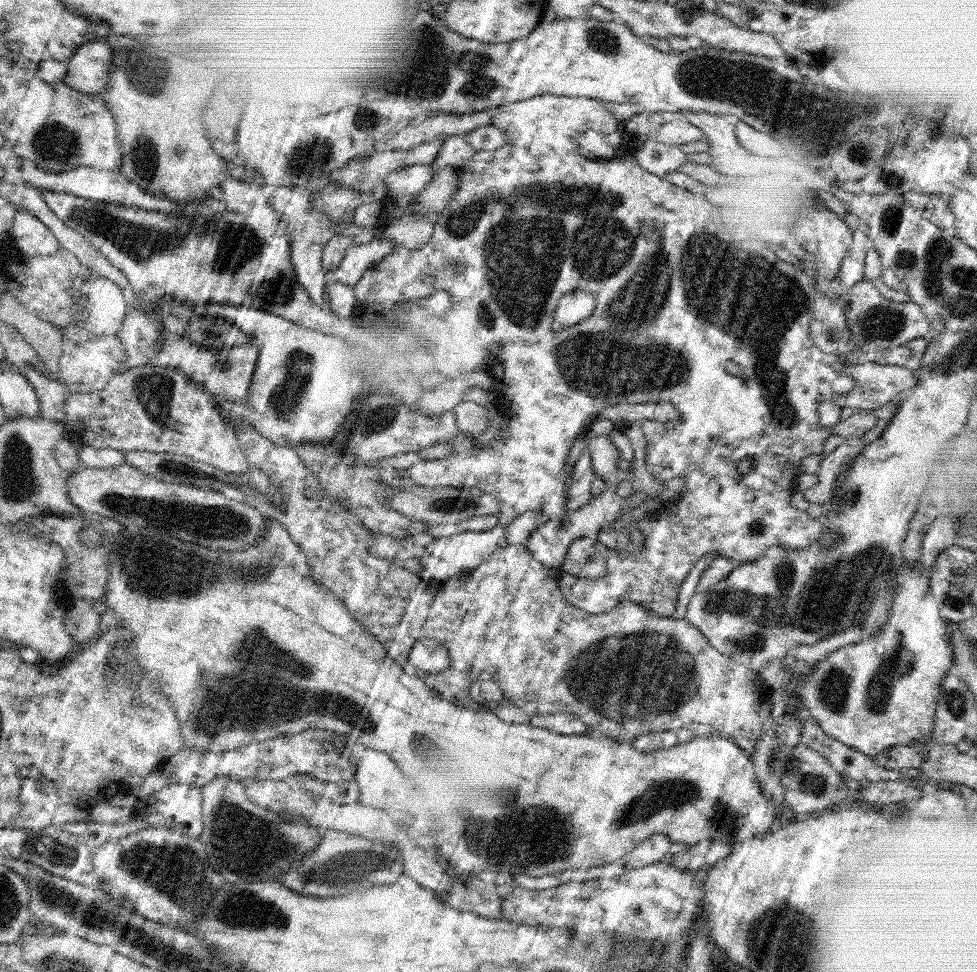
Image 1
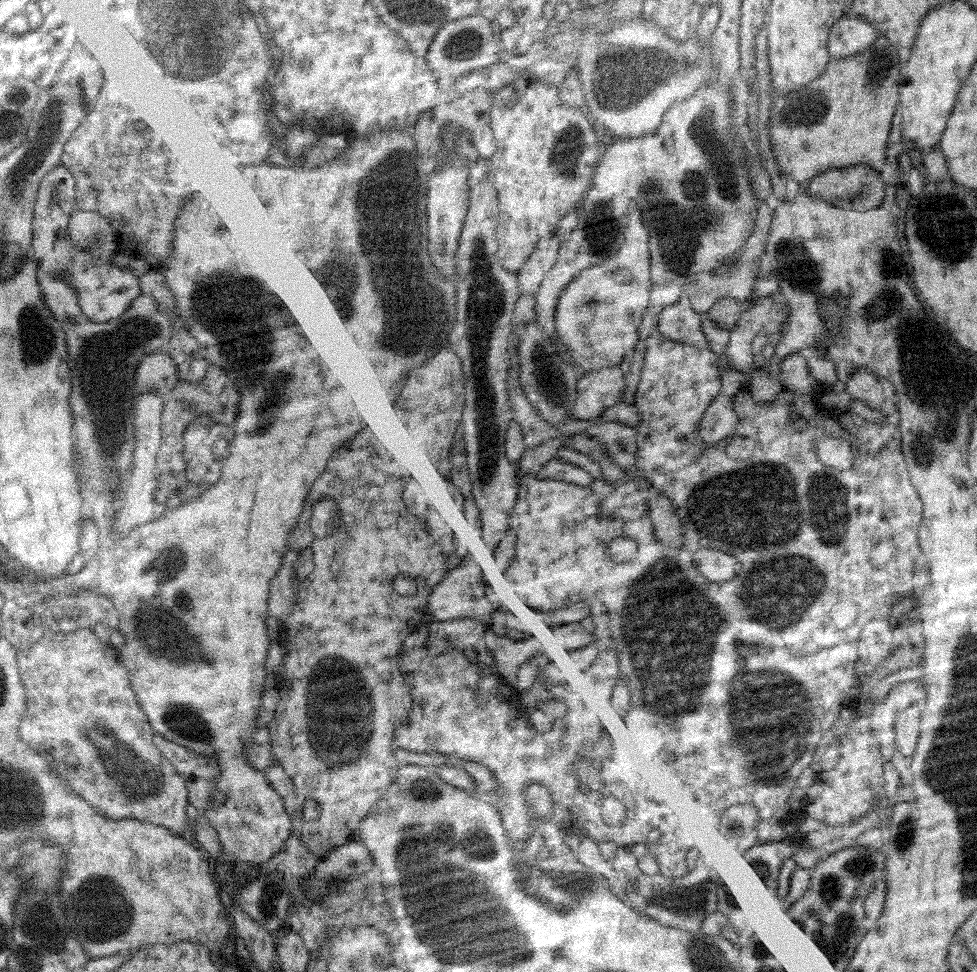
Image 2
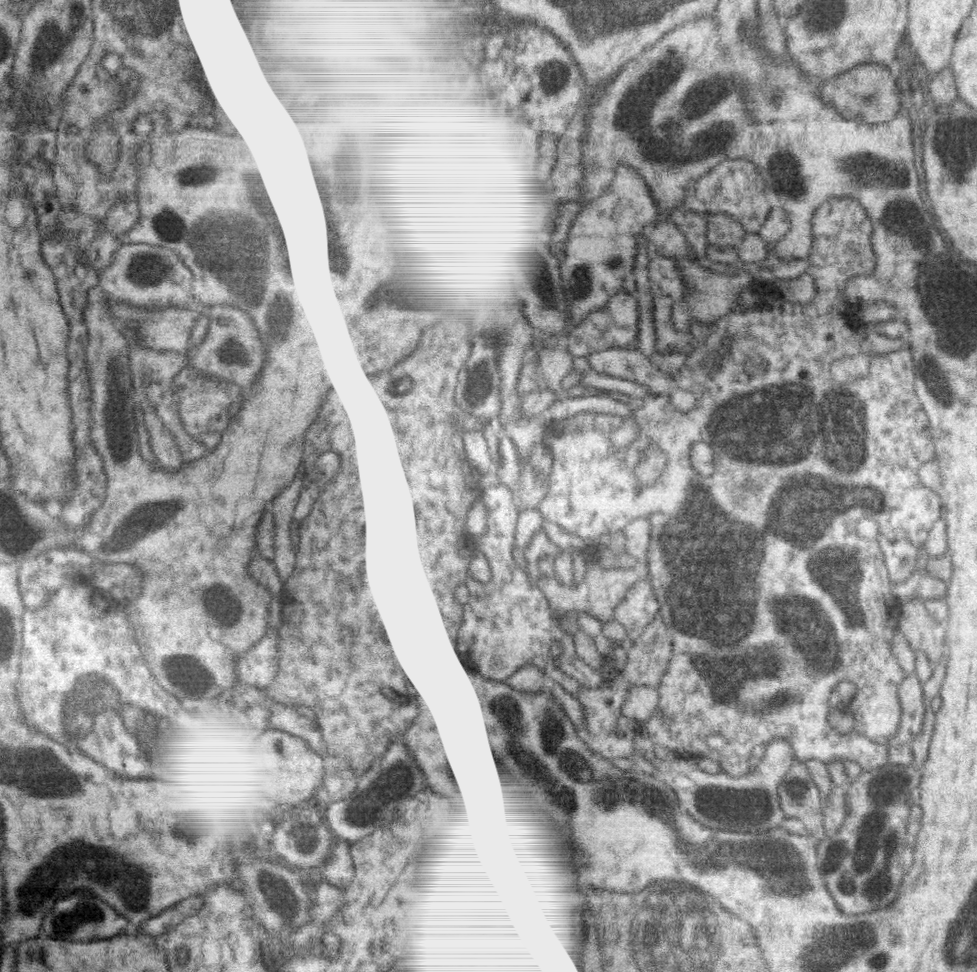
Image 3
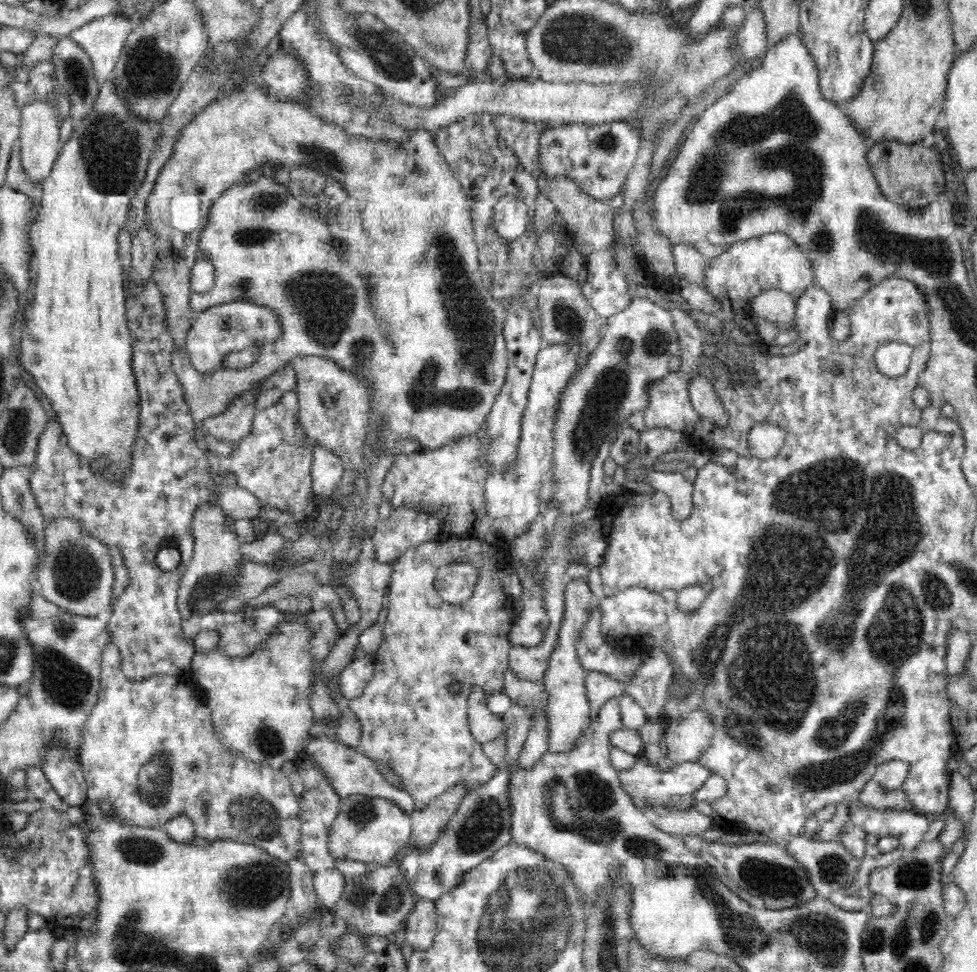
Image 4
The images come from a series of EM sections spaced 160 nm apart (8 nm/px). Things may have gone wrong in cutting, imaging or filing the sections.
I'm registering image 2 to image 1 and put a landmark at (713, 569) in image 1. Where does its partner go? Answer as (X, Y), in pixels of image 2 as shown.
(454, 781)

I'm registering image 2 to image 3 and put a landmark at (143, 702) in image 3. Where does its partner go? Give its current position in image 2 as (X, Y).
(129, 739)

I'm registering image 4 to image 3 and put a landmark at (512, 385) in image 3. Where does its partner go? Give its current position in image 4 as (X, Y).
(558, 463)

